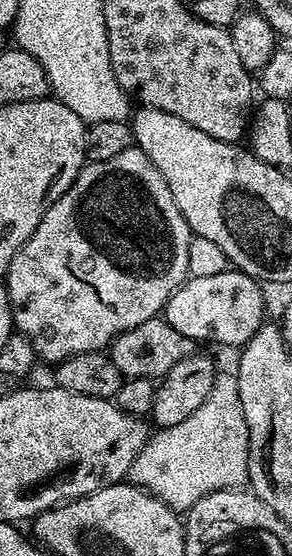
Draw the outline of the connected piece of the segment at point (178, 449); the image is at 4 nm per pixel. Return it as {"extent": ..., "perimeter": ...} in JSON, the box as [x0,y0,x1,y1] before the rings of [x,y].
{"extent":[129,371,249,510],"perimeter":[[[220,371],[216,375],[213,382],[213,390],[209,390],[209,398],[205,398],[205,402],[201,402],[201,406],[197,406],[197,410],[193,410],[193,414],[189,414],[189,418],[185,418],[185,422],[177,422],[177,426],[169,426],[168,428],[159,428],[158,431],[150,437],[148,443],[139,452],[137,458],[133,462],[129,473],[130,483],[138,484],[140,487],[146,488],[154,493],[155,496],[161,497],[167,504],[176,510],[186,510],[191,508],[202,496],[209,492],[217,490],[225,490],[226,488],[243,488],[248,483],[247,467],[249,466],[249,430],[245,426],[245,410],[241,410],[241,394],[239,393],[238,375]]]}

